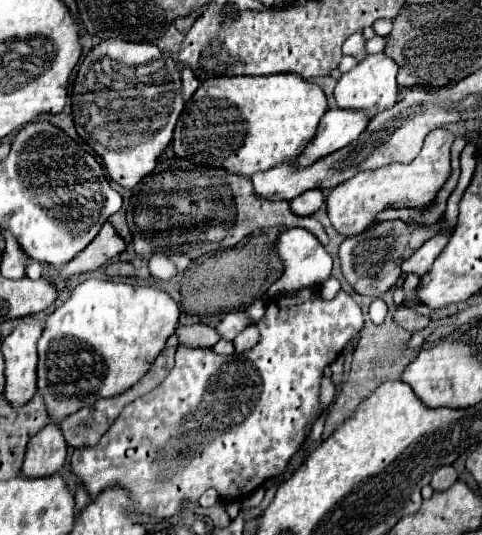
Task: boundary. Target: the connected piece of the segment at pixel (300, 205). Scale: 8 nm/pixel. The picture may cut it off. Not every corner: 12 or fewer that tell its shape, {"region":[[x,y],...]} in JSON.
{"region":[[305,191],[291,201],[297,215],[313,215],[325,201],[323,191]]}

